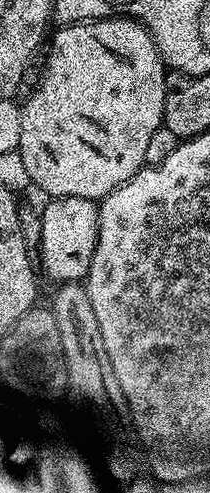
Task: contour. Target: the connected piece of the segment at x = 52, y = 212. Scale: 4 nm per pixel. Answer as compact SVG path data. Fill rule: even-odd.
M58 194L42 212L42 264L54 282L81 281L98 241L98 204L86 194Z

